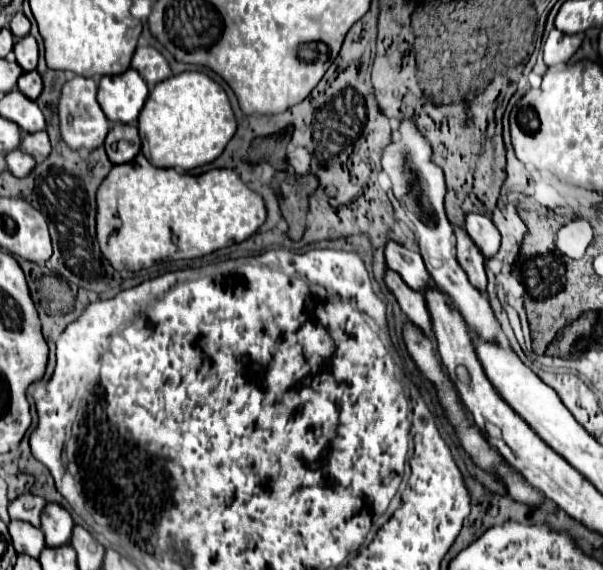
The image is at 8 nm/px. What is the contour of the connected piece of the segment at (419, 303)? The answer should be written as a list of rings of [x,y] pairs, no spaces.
[[[386,269],[384,273],[384,283],[390,289],[390,293],[396,297],[400,309],[408,315],[408,319],[418,325],[422,331],[426,331],[426,335],[432,335],[432,327],[430,327],[430,315],[426,311],[426,301],[422,293],[416,293],[414,289],[410,289],[402,277],[398,277],[398,273],[394,273],[392,269]]]

